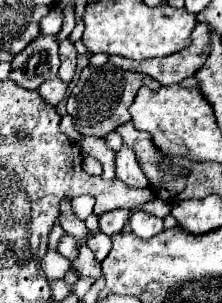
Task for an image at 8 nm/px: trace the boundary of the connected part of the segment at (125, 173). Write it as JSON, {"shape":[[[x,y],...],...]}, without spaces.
{"shape":[[[126,146],[116,154],[116,176],[126,186],[132,186],[132,188],[146,188],[148,186],[148,178],[140,170],[134,152]]]}

